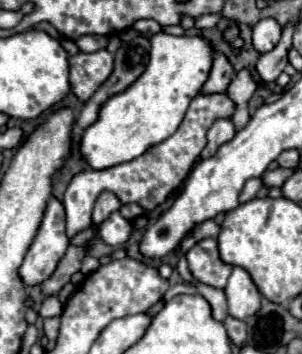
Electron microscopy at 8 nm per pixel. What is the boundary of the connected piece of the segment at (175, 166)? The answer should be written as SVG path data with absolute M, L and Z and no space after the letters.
M214 93L214 95L196 95L174 135L170 135L166 141L160 145L154 145L148 149L144 155L140 155L134 161L120 163L112 169L102 169L102 171L82 171L78 173L72 183L68 185L64 193L64 209L66 209L66 235L68 239L74 239L80 231L92 227L92 209L102 191L112 191L120 199L122 204L136 203L144 211L152 211L158 205L166 201L166 197L180 187L180 183L186 179L188 171L194 167L196 159L200 157L202 149L206 147L206 131L210 125L220 119L220 117L232 117L234 113L234 103L232 99L224 93Z

